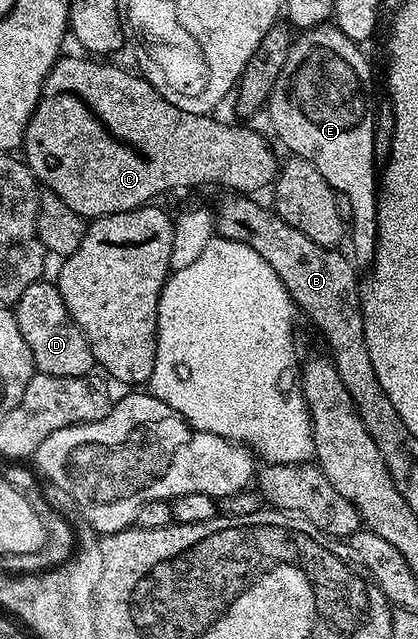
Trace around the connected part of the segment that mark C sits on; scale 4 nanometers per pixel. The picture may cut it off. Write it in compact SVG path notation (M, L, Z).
M62 55L49 71L48 78L41 91L41 97L37 103L37 109L31 114L29 125L25 131L25 142L23 145L23 159L29 165L29 171L33 173L38 185L44 186L48 191L63 198L75 214L86 218L96 218L98 216L110 216L120 212L130 212L136 208L144 208L156 196L161 196L164 192L173 192L176 188L197 188L200 184L226 184L237 194L257 194L260 188L268 189L277 178L279 171L279 159L275 153L269 149L269 144L253 128L240 128L237 124L224 124L221 120L212 120L212 115L196 116L187 110L179 110L160 91L157 93L157 84L145 79L144 75L136 71L128 72L125 68L116 68L113 64L100 64L100 59L86 58L81 56Z

